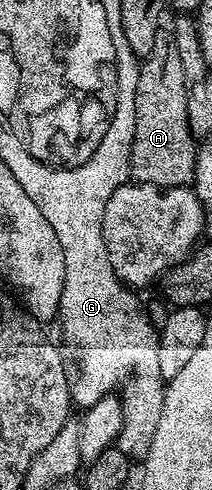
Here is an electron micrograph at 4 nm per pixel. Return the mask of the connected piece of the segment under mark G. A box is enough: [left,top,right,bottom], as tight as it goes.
[16,141,166,460]

